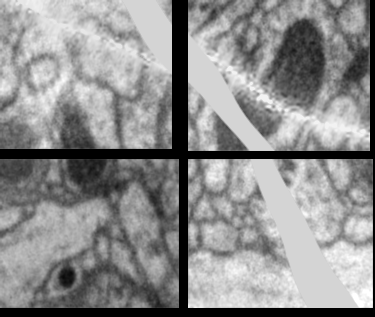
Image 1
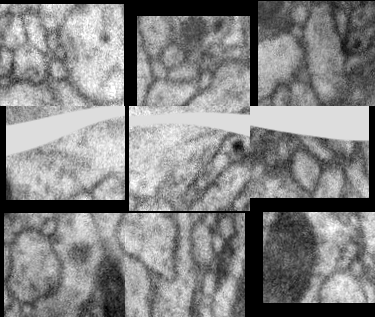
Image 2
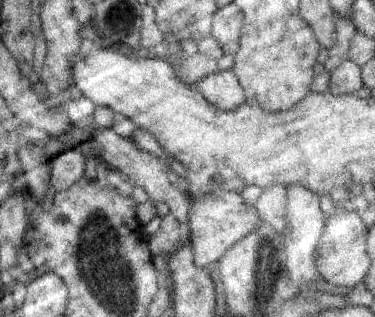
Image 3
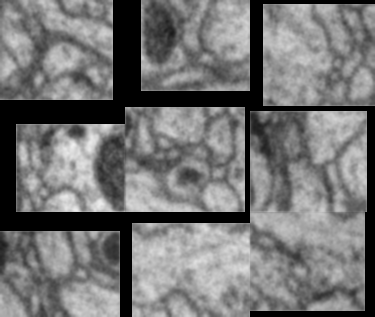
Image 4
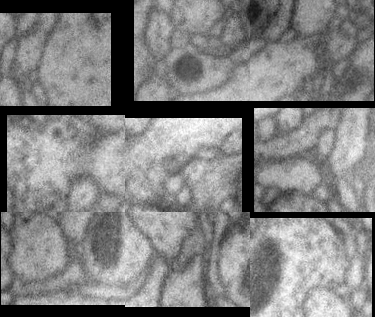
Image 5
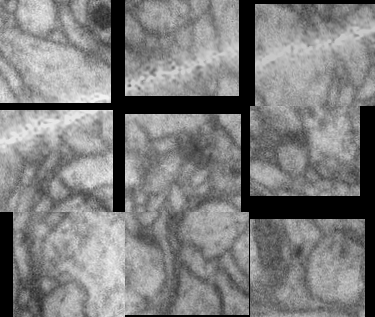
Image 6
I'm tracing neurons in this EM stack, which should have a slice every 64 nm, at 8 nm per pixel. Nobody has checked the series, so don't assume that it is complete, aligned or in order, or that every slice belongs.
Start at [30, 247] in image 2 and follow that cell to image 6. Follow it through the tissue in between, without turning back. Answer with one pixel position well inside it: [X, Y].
[334, 271]

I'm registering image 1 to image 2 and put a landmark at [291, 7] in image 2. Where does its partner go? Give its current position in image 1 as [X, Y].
[109, 167]

